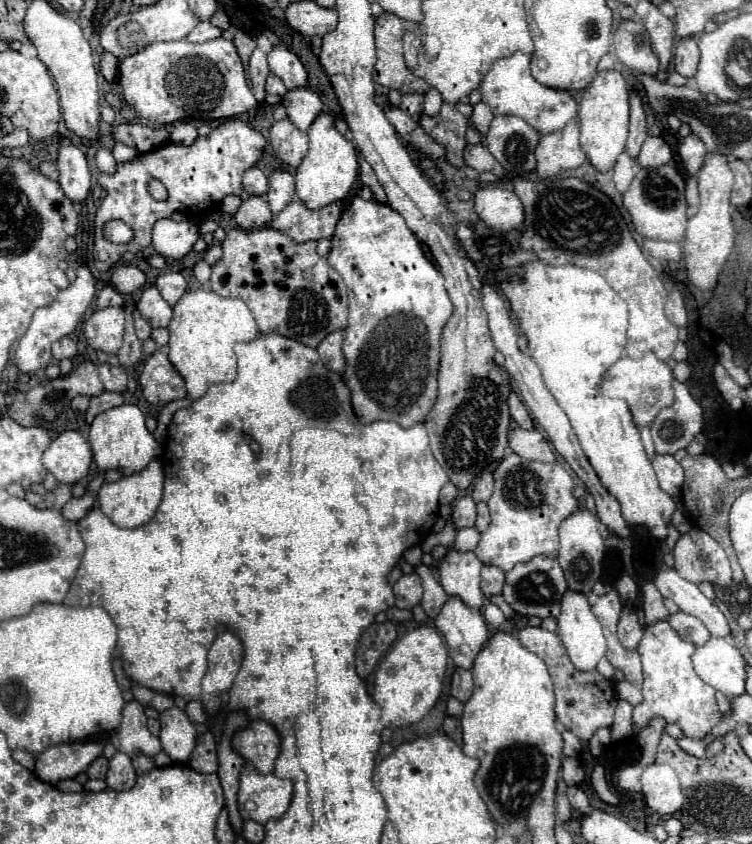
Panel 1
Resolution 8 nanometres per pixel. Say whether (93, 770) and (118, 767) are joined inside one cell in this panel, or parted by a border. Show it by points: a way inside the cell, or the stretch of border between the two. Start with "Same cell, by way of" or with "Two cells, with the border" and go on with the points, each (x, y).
Two cells, with the border (105, 781), (107, 770), (109, 767), (109, 759)

